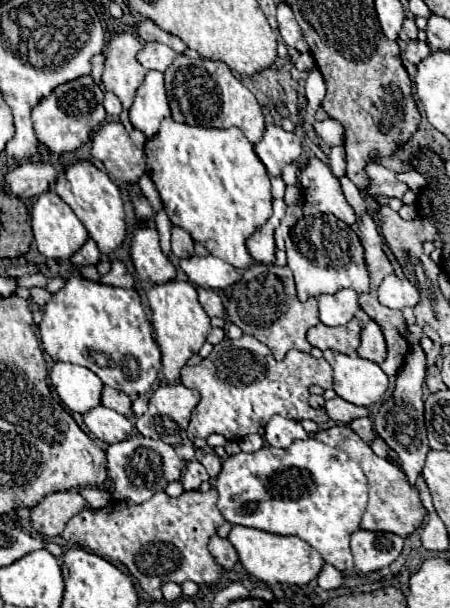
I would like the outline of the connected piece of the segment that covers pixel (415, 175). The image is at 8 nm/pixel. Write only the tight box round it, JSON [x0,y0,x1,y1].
[397,171,427,191]

